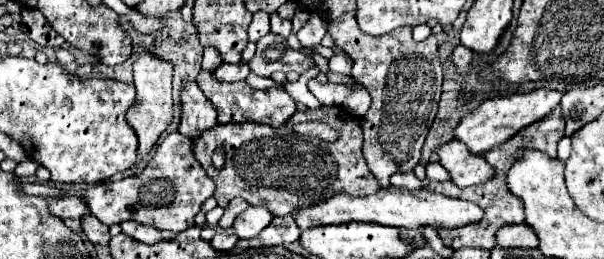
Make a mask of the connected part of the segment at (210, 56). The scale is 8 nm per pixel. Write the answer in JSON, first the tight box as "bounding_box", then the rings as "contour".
{"bounding_box":[202,46,222,72],"contour":[[[204,46],[204,62],[202,62],[202,68],[214,72],[220,64],[222,64],[220,54],[216,54],[216,50],[212,50],[212,46]]]}

